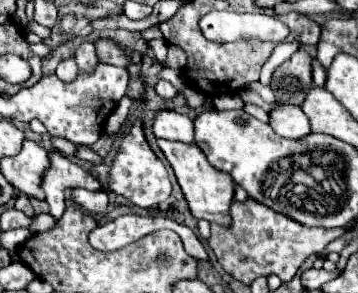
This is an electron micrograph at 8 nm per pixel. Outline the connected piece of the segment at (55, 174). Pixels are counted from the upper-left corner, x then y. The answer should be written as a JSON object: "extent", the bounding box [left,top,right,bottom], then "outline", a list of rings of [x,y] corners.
{"extent":[40,151,102,219],"outline":[[[48,151],[48,161],[50,165],[42,175],[40,189],[46,195],[49,213],[56,219],[60,219],[64,213],[64,191],[68,187],[84,187],[90,191],[102,189],[102,183],[94,175],[84,171],[78,163],[72,163],[60,151]]]}

